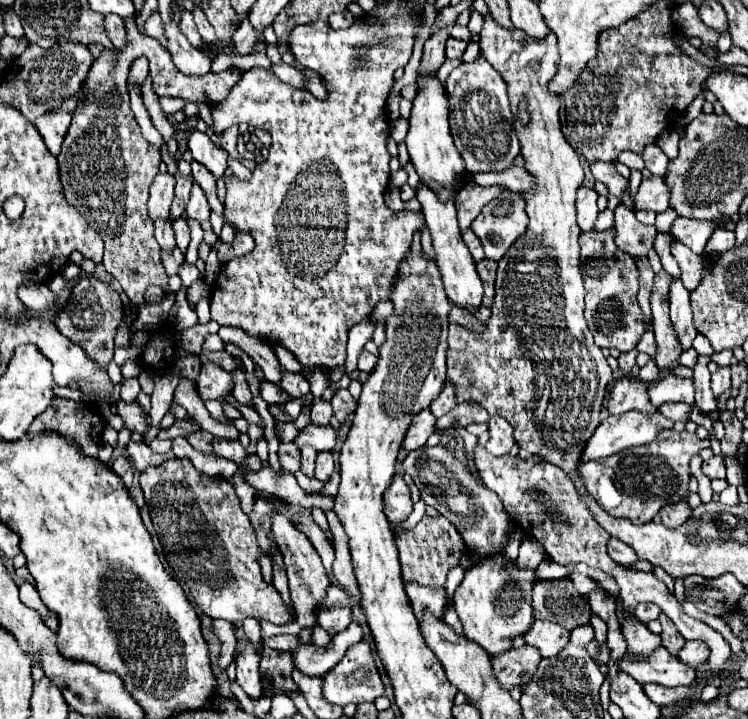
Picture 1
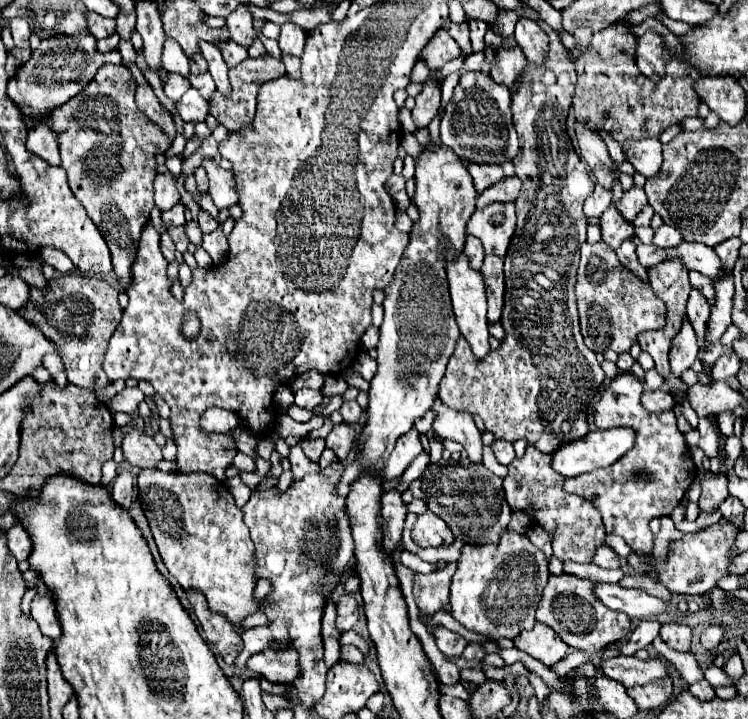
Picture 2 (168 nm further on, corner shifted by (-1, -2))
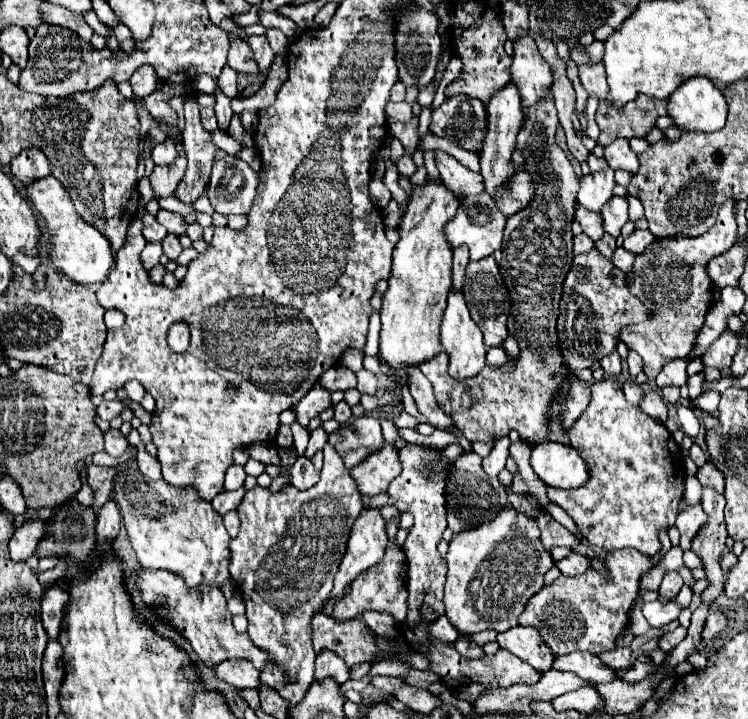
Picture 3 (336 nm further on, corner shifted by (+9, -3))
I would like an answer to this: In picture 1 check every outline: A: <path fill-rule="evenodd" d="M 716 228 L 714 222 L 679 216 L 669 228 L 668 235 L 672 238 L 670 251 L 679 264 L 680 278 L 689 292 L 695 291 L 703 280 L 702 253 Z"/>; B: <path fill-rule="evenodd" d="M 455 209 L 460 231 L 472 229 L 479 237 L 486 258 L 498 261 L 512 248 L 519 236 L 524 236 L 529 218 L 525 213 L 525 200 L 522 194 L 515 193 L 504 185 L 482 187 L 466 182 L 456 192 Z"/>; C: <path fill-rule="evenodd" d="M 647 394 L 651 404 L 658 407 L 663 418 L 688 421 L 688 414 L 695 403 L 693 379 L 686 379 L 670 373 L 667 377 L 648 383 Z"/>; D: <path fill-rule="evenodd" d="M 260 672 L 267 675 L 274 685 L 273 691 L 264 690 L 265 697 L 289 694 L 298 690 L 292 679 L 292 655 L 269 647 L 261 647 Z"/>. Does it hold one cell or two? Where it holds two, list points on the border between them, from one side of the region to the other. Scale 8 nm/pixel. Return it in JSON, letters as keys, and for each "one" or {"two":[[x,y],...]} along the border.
{"A":{"two":[[672,240],[681,242],[701,256]]},"B":{"two":[[506,188],[476,215],[470,223],[470,227]]},"C":{"two":[[657,406],[667,401],[687,402],[691,406]]},"D":"one"}

